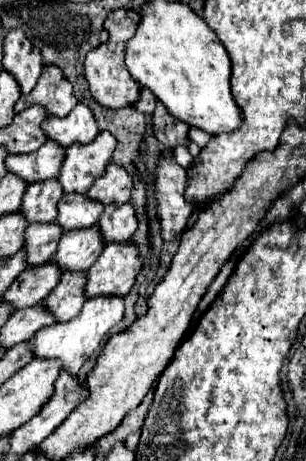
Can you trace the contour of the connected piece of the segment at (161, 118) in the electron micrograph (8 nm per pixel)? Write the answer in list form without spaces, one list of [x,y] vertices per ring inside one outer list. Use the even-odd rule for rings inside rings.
[[[160,102],[152,114],[152,124],[156,138],[164,148],[174,150],[178,144],[188,146],[190,126],[184,126],[184,122],[176,122],[176,118],[168,118],[168,112],[164,110],[164,106],[160,106]]]

